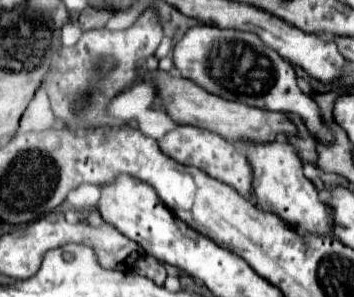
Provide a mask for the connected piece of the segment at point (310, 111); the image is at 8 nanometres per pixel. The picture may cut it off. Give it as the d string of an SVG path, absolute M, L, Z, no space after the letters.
M199 24L185 32L173 48L173 64L179 74L193 80L211 94L225 100L245 102L253 108L267 108L275 112L291 112L303 116L307 128L321 140L331 142L333 132L323 124L317 104L297 86L295 70L275 50L259 40L257 34L241 30L221 30L217 26Z

